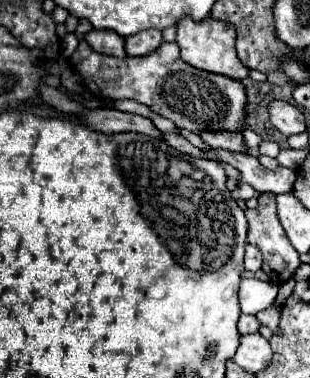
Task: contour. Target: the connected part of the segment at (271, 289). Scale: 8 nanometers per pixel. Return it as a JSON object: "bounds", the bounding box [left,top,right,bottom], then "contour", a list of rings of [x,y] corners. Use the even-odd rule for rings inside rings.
{"bounds":[239,277,277,313],"contour":[[[243,277],[239,283],[239,307],[241,313],[257,313],[261,309],[267,309],[275,303],[277,297],[277,285],[271,281],[259,281],[259,279],[247,279]]]}

